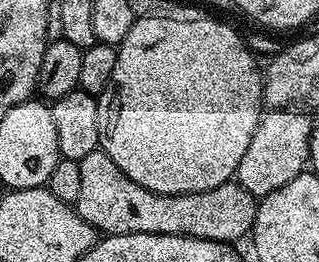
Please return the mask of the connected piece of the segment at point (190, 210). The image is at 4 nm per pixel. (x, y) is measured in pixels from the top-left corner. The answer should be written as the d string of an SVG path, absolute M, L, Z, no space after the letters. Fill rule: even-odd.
M101 149L89 153L89 157L79 160L81 169L81 190L77 193L77 201L73 204L76 213L82 217L96 232L104 236L128 235L129 233L157 233L158 235L184 235L194 239L208 239L228 245L238 244L238 239L246 240L251 233L255 220L256 196L250 195L238 181L222 183L217 189L209 189L201 193L188 195L158 195L125 177L117 165L113 165L113 157L109 157Z

